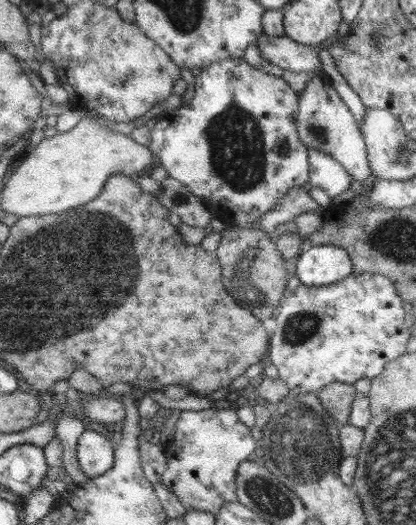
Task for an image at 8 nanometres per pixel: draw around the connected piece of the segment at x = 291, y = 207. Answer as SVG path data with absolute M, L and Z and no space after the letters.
M292 187L292 190L276 203L276 206L268 213L261 215L258 221L253 223L254 229L262 231L272 231L274 227L294 221L297 215L316 211L320 206L308 194L308 188Z

